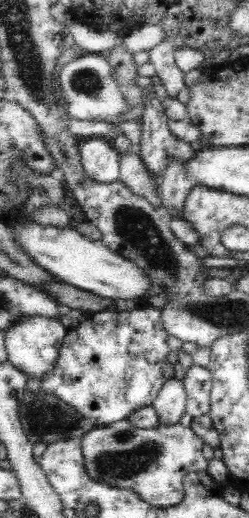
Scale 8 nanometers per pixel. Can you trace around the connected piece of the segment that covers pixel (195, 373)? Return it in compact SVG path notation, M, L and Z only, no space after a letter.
M192 365L186 369L183 379L187 392L187 407L185 412L193 418L208 414L210 410L210 392L212 377L207 367Z

